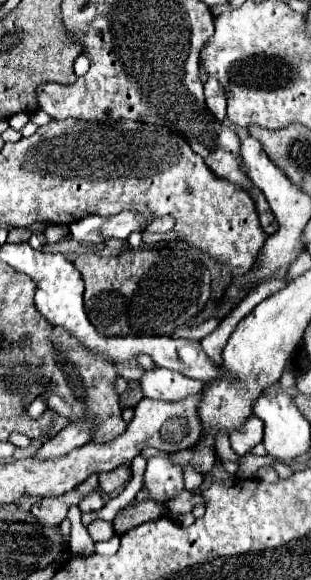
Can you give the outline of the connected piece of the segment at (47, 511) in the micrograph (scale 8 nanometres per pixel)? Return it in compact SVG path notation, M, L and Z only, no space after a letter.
M91 475L91 477L87 477L87 481L83 481L75 489L71 489L67 495L39 499L31 507L31 513L37 517L37 521L41 521L45 525L55 525L57 527L67 517L67 509L71 505L79 505L79 501L85 495L89 495L91 491L95 491L95 489L97 489L97 475Z

